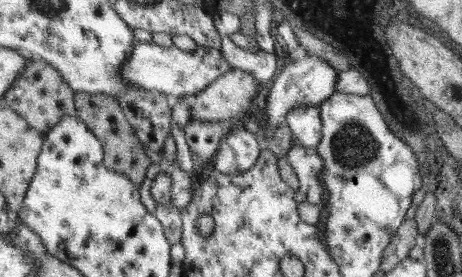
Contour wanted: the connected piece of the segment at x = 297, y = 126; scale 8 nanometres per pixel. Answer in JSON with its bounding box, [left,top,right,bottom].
[287,106,323,147]

